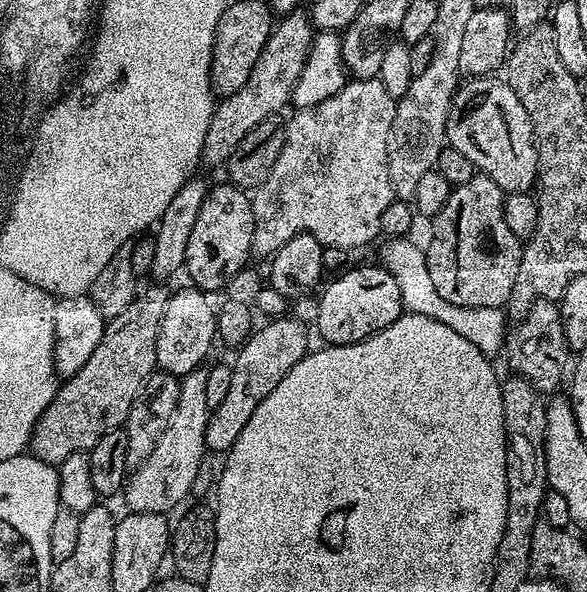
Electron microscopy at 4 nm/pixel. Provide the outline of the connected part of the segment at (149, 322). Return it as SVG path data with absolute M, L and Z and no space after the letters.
M165 287L146 288L137 293L132 306L127 306L120 314L109 317L106 328L102 331L100 346L92 350L92 358L76 370L76 374L69 377L59 387L58 393L52 398L48 410L36 422L34 433L30 435L28 445L29 455L36 457L45 464L60 465L68 454L77 452L89 453L96 442L105 432L112 432L121 429L128 418L128 410L132 410L134 401L138 399L143 391L144 385L150 377L155 375L158 363L156 362L156 338L160 334L160 322L164 318L164 310L168 306L170 292Z

